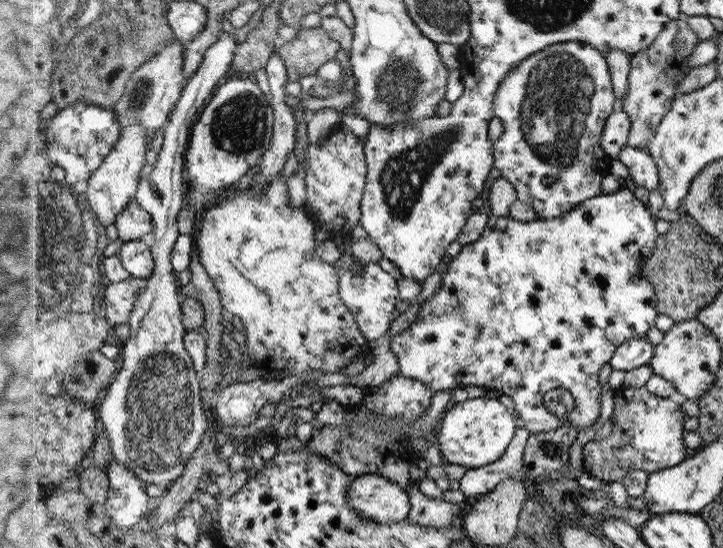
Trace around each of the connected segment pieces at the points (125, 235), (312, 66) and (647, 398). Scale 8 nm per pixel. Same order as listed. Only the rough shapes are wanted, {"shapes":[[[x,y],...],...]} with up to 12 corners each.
{"shapes":[[[138,200],[118,216],[119,238],[146,240],[155,230],[153,214]],[[320,27],[279,43],[288,82],[315,74],[341,50]],[[644,387],[614,395],[614,430],[583,446],[606,484],[686,460],[684,412]]]}

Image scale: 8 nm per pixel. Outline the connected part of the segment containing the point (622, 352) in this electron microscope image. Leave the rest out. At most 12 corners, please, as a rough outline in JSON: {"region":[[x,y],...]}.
{"region":[[646,337],[631,338],[612,356],[612,369],[648,365],[655,347]]}

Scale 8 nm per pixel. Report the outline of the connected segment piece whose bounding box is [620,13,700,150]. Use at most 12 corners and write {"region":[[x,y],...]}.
{"region":[[682,13],[630,58],[627,146],[646,150],[694,65]]}

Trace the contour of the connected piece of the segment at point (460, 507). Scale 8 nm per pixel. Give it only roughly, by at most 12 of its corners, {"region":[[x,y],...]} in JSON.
{"region":[[408,483],[408,522],[444,529],[461,521],[471,499],[448,504]]}

